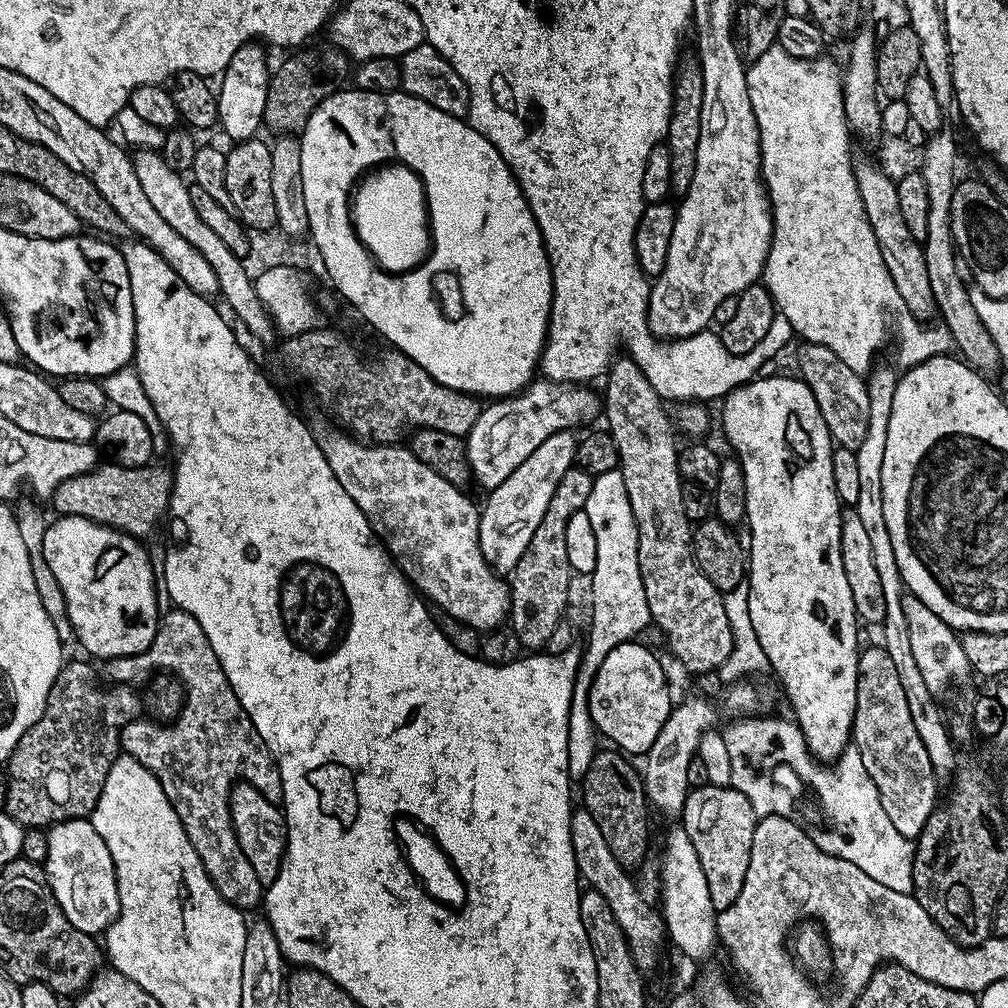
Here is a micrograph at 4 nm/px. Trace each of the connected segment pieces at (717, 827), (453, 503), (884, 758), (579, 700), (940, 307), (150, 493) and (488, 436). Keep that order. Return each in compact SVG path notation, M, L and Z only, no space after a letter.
M707 784L688 793L682 813L682 827L686 834L690 834L694 850L698 850L698 862L702 862L706 886L710 886L710 902L714 902L717 913L726 910L742 889L757 821L749 798L734 787L719 788Z
M315 425L316 441L330 462L330 470L342 482L346 494L354 498L358 510L368 519L375 539L383 543L387 553L404 573L404 579L416 589L425 601L431 602L455 620L469 624L481 634L501 627L510 616L510 588L503 575L497 574L486 562L480 549L480 508L467 495L455 488L442 474L430 470L412 453L411 447L399 448L393 442L365 442L339 427Z
M882 646L868 649L865 647L860 653L851 743L858 750L858 754L862 754L866 774L870 774L870 778L874 778L874 786L878 786L878 798L882 798L882 810L886 810L886 818L890 818L890 823L898 829L898 834L915 841L926 826L930 814L938 806L938 777L936 768L930 762L930 754L926 754L926 746L922 746L922 738L918 738L918 730L914 730L914 718L910 718L910 705L906 703L906 693L902 691L898 670L890 654L886 654Z
M619 470L592 477L590 498L584 507L590 526L594 526L594 538L598 538L598 562L590 573L592 598L592 625L588 628L588 646L582 650L580 670L568 711L568 769L573 781L583 781L592 757L598 751L598 733L590 718L588 695L598 666L606 662L606 654L614 646L635 641L644 627L652 624L650 606L646 602L646 590L642 586L642 570L638 570L638 526L634 522L634 510L630 510L630 498L626 498L626 482Z
M947 130L933 132L927 137L919 157L918 171L926 182L926 195L930 198L930 214L926 225L926 238L922 241L924 257L926 258L926 274L930 274L930 290L932 303L939 319L953 336L955 349L967 363L977 370L997 367L998 357L994 342L978 318L974 306L971 305L969 289L964 286L960 277L961 265L958 263L958 253L954 234L952 233L952 215L950 202L954 198L954 190L958 183L956 176L956 140Z
M101 463L86 474L66 478L54 490L50 504L60 516L86 518L107 528L116 528L127 536L145 538L156 528L163 516L167 517L172 503L173 473L164 468L123 468L120 464Z
M538 378L523 392L515 396L503 397L485 405L465 437L468 465L473 479L492 491L497 488L526 460L546 438L558 432L576 429L578 424L586 424L599 419L602 400L599 393L587 385L554 383Z

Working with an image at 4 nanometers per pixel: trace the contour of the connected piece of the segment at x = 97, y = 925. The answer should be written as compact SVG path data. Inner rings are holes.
M88 818L61 820L47 829L47 833L48 856L42 867L58 906L62 906L62 914L78 930L93 934L107 932L120 913L120 903L114 862L110 850L106 850L106 842L102 842L102 834L94 830Z

